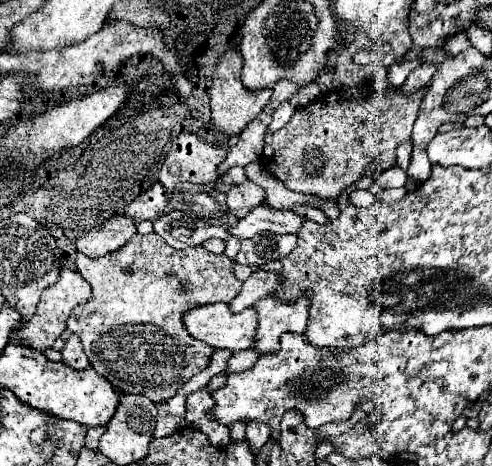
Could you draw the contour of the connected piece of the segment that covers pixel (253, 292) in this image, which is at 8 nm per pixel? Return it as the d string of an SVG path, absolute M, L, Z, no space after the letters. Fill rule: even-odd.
M255 271L245 283L241 293L229 303L231 313L241 313L247 307L253 307L255 301L267 297L269 293L273 293L279 285L279 275L277 273L267 273L267 271Z

